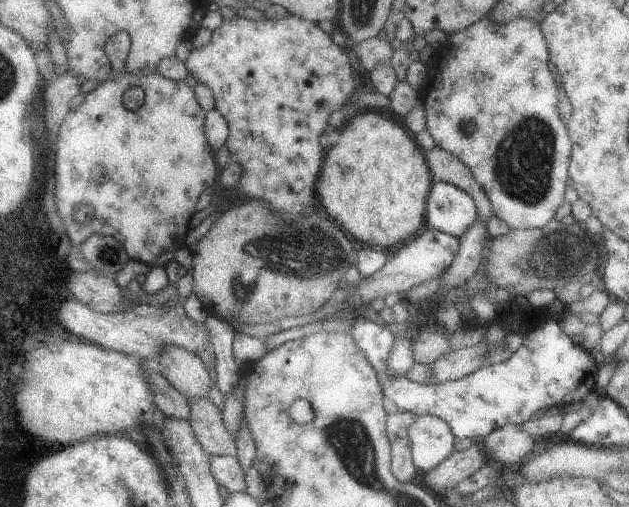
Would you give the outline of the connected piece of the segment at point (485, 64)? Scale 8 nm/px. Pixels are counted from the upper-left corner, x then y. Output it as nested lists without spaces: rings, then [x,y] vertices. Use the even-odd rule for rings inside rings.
[[[484,16],[468,28],[448,36],[445,44],[436,49],[432,59],[426,64],[427,85],[421,93],[421,99],[426,113],[426,128],[434,139],[435,146],[448,151],[461,163],[464,163],[472,173],[474,180],[484,189],[488,200],[492,204],[493,215],[500,218],[511,229],[526,230],[544,228],[565,203],[566,187],[570,184],[569,164],[572,154],[572,143],[568,137],[566,124],[562,123],[558,115],[558,94],[560,87],[556,84],[557,78],[548,69],[549,54],[547,44],[542,36],[539,23],[526,16],[519,16],[507,23],[494,22],[490,17]]]

